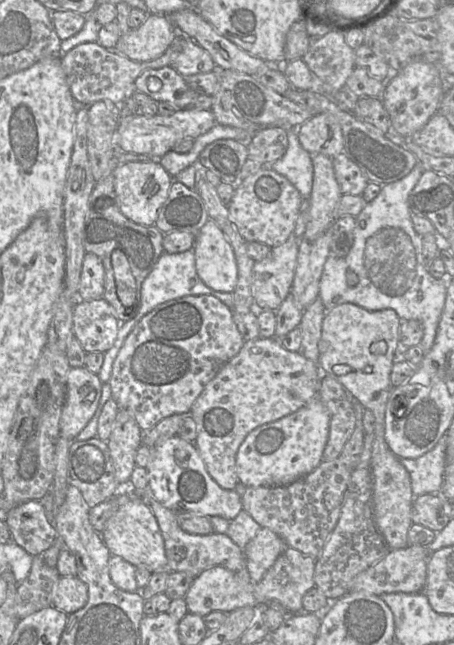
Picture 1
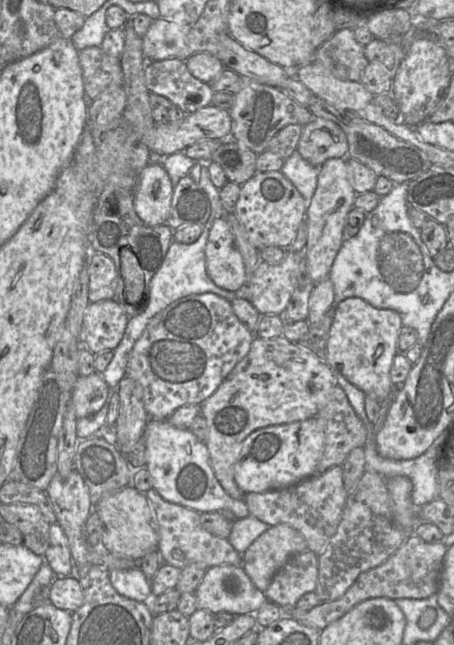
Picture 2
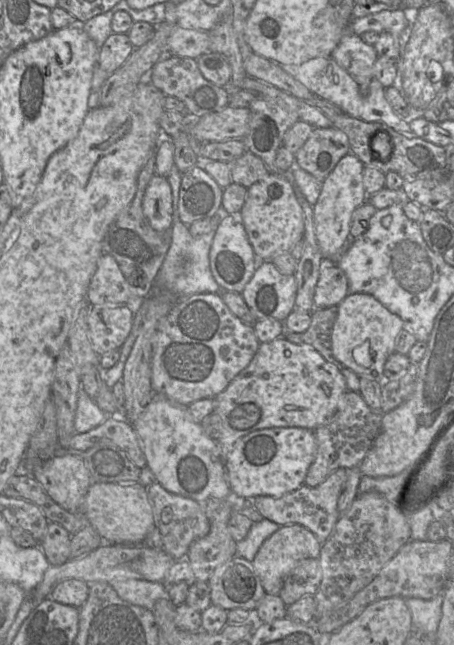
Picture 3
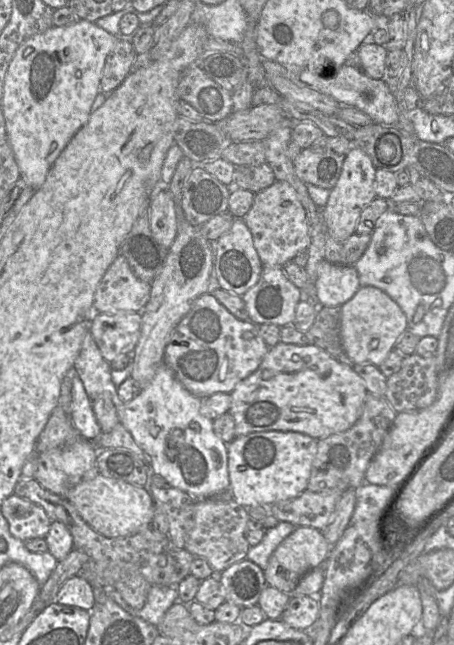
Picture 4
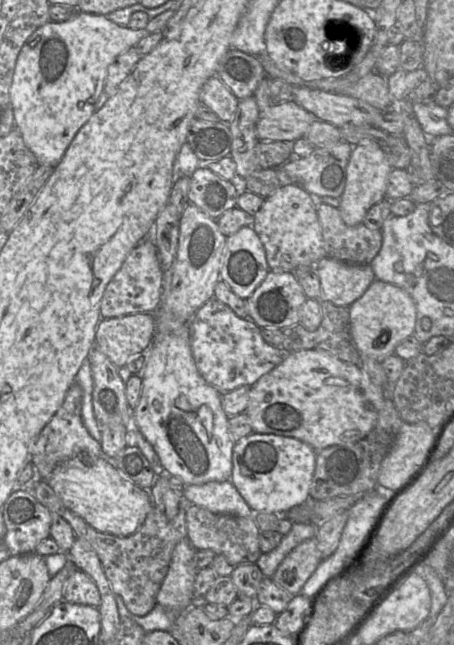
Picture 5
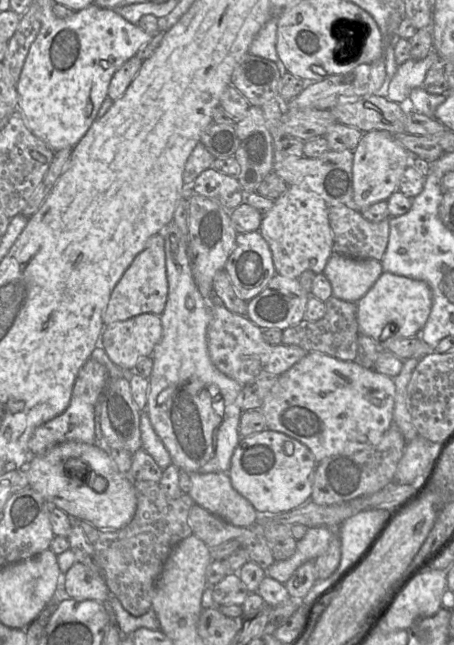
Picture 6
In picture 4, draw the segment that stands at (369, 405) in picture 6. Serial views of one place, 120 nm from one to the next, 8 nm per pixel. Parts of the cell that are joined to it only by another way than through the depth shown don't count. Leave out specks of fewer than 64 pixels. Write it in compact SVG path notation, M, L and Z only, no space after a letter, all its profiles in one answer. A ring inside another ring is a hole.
M280 341L269 348L257 370L230 393L228 413L234 418L236 437L262 431L294 431L319 440L353 426L362 414L367 393L365 381L352 367L337 361L320 347Z

